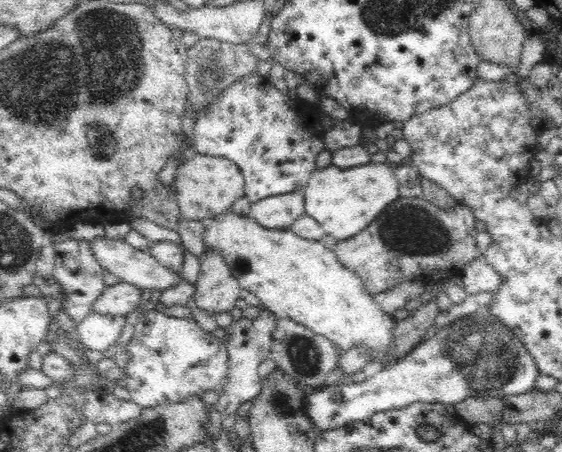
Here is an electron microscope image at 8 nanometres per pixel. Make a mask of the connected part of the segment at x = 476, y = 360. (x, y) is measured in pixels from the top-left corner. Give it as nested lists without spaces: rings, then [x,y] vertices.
[[[480,311],[431,330],[412,351],[363,382],[339,382],[315,388],[305,395],[303,411],[313,423],[315,433],[321,433],[413,403],[453,406],[468,397],[477,397],[478,402],[480,397],[503,399],[523,394],[534,390],[539,373],[534,358],[519,337],[491,313]]]

